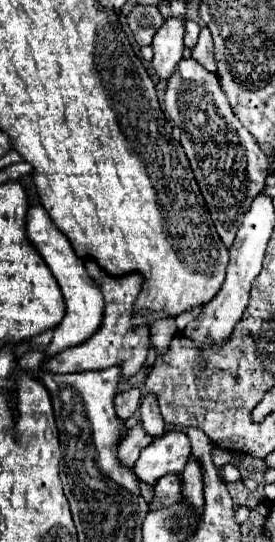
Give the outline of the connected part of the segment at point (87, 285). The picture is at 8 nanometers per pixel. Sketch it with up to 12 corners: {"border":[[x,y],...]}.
{"border":[[41,205],[25,233],[65,297],[45,355],[81,345],[101,325],[103,295]]}

